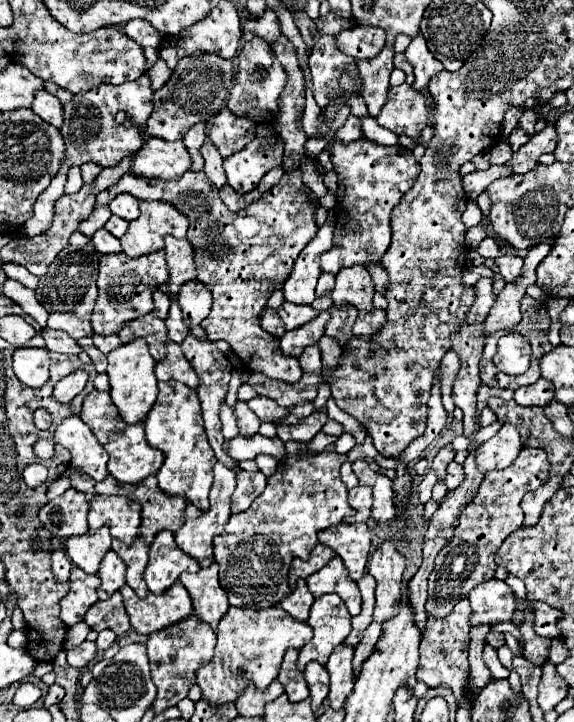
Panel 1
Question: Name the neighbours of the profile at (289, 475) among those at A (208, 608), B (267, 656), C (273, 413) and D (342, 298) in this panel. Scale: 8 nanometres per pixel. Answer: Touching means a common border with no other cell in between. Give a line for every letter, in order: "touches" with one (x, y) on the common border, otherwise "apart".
A: touches (219, 582)
B: touches (254, 608)
C: apart
D: apart

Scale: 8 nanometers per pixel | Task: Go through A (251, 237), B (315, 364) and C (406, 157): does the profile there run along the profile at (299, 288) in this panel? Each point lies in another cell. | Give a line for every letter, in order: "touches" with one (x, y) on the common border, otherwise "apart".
A: touches (298, 256)
B: apart
C: touches (328, 250)

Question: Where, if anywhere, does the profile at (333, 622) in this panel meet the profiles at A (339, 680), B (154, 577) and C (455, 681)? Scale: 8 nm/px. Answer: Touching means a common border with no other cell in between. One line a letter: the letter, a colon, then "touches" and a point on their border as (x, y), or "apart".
A: touches (332, 652)
B: apart
C: apart

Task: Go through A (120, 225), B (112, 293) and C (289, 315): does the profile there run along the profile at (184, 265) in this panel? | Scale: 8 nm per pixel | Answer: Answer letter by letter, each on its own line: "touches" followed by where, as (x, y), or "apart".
A: apart
B: touches (167, 265)
C: apart

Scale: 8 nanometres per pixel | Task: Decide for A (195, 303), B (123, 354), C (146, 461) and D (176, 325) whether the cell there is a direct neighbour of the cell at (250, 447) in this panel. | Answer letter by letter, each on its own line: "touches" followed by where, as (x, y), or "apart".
A: apart
B: apart
C: apart
D: apart

